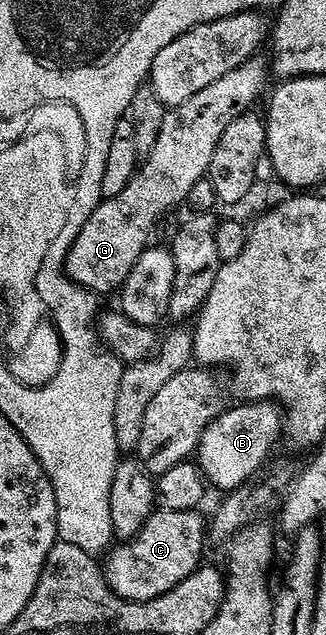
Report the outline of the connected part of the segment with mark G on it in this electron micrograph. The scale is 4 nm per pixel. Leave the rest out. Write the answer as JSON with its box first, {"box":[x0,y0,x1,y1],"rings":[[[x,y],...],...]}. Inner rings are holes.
{"box":[66,53,272,293],"rings":[[[255,53],[236,69],[228,69],[224,77],[216,77],[212,85],[204,85],[200,93],[192,93],[188,101],[167,110],[164,125],[160,125],[160,133],[156,133],[156,145],[152,145],[149,153],[139,162],[138,170],[134,172],[128,185],[124,185],[124,189],[120,189],[116,197],[99,201],[96,209],[92,209],[88,221],[84,221],[80,233],[70,243],[66,254],[66,275],[71,281],[95,293],[117,292],[121,288],[132,265],[136,265],[136,257],[140,257],[140,253],[145,251],[151,242],[150,234],[154,231],[154,222],[157,221],[158,215],[172,210],[177,203],[185,204],[188,189],[192,189],[196,181],[207,178],[212,153],[216,150],[216,141],[220,141],[220,133],[224,133],[225,127],[232,122],[232,117],[240,117],[240,113],[255,106],[253,103],[257,101],[258,94],[267,90],[266,78],[271,78],[271,75],[272,68],[267,56]]]}

